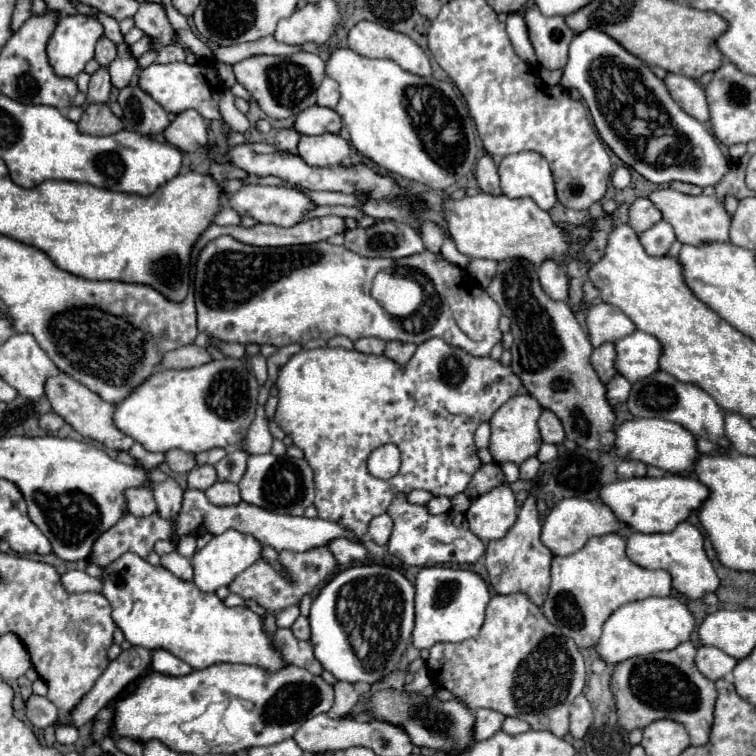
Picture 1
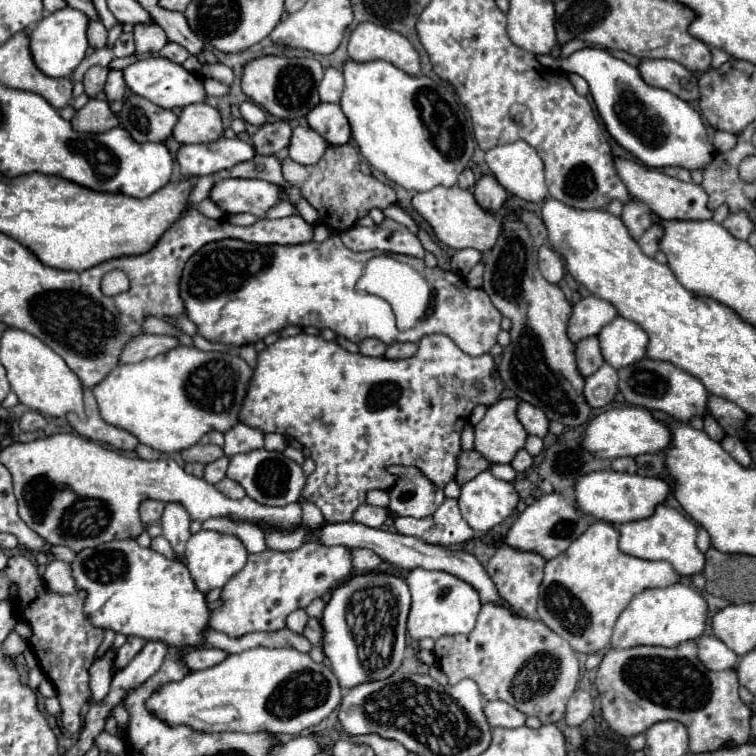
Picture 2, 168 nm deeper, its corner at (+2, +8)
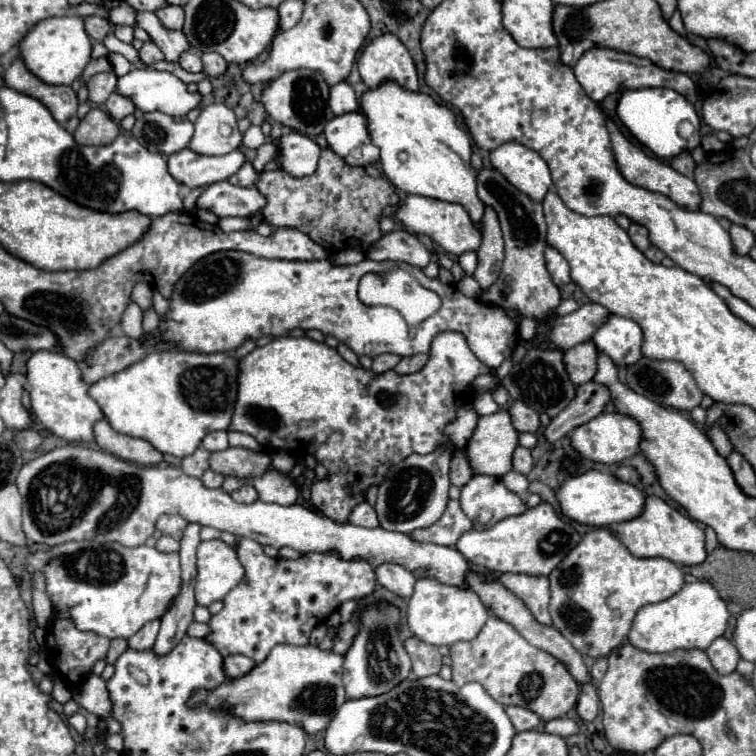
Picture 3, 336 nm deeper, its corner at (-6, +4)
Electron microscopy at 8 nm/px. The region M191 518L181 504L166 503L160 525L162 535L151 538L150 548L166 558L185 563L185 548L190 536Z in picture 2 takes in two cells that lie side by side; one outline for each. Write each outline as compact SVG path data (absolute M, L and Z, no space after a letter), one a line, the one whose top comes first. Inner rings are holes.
M166 503L160 525L162 535L171 545L175 560L185 563L185 548L190 536L191 518L181 504Z
M164 535L151 538L151 541L152 543L150 544L150 548L152 548L152 550L159 552L159 554L163 554L163 556L166 556L166 558L176 558L171 545L169 544L168 540L164 538Z

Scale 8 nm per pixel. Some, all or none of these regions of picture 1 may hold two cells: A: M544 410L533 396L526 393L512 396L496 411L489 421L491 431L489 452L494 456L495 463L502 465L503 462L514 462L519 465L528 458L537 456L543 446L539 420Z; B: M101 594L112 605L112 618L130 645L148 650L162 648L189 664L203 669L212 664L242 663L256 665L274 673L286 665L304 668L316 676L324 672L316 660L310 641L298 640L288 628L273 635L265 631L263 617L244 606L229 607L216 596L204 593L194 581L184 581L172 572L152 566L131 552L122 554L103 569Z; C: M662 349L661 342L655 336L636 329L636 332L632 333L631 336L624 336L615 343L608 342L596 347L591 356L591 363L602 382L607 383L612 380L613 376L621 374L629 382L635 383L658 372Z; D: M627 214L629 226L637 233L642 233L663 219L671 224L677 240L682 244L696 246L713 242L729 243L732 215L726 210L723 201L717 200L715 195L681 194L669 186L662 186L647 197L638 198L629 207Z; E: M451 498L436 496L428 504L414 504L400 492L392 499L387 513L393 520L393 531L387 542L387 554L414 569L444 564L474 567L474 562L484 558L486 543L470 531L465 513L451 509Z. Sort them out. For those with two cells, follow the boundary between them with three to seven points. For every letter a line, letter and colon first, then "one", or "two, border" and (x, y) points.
A: one
B: two, border (273, 635), (272, 644), (280, 652), (287, 664)
C: two, border (615, 343), (615, 367), (619, 373)
D: two, border (647, 196), (656, 207), (663, 218)
E: two, border (426, 505), (435, 514), (451, 509)

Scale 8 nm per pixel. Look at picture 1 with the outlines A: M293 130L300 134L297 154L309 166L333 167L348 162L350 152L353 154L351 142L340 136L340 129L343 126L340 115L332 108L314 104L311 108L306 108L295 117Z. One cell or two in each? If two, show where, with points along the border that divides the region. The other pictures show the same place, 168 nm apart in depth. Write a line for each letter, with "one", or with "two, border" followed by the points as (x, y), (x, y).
A: two, border (338, 133), (327, 131), (319, 134), (301, 135)

